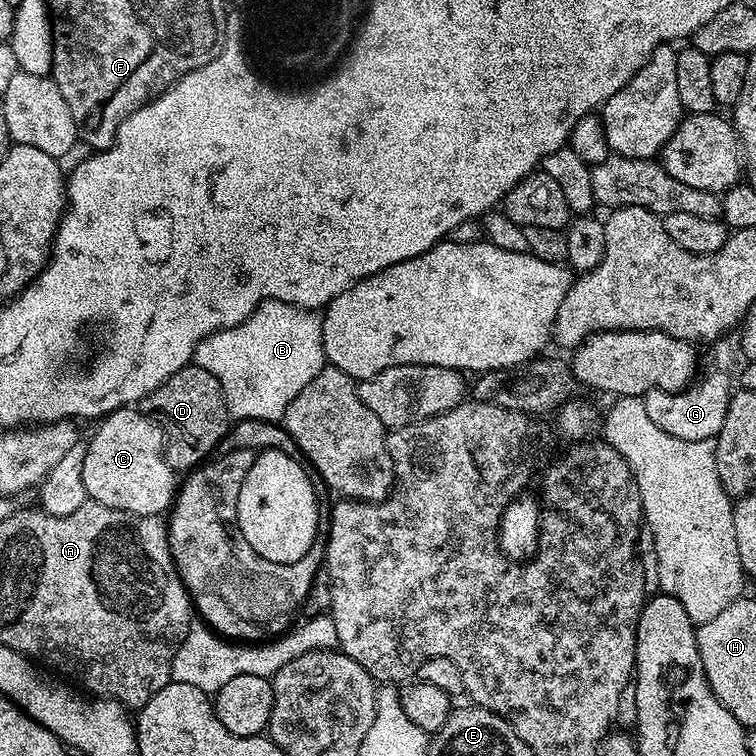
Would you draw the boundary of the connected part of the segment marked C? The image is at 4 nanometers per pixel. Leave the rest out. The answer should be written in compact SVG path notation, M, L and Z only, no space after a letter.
M125 406L123 408L116 409L115 412L108 413L95 425L96 433L92 437L87 437L86 440L86 458L82 458L82 486L86 486L86 494L88 500L101 504L102 506L110 506L114 510L122 510L123 512L129 512L130 514L138 514L139 516L160 516L167 513L173 506L174 497L178 489L178 476L166 462L164 457L164 435L162 430L158 426L158 422L154 422L144 412L141 412L139 407Z

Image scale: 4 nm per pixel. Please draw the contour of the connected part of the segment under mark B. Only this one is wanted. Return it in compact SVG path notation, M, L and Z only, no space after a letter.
M263 300L237 328L212 332L196 344L194 362L202 370L210 370L224 391L228 415L233 421L262 419L283 421L286 410L298 394L326 366L324 354L324 318L319 311L300 308L281 300Z

